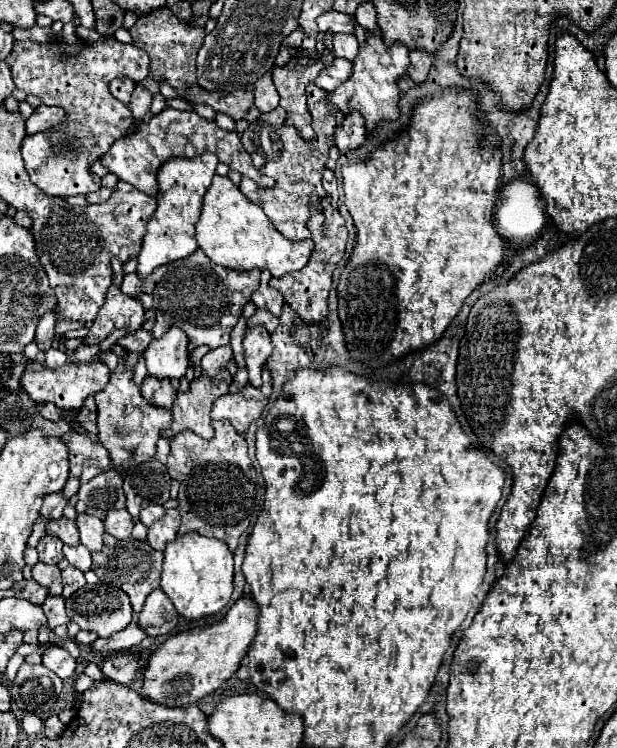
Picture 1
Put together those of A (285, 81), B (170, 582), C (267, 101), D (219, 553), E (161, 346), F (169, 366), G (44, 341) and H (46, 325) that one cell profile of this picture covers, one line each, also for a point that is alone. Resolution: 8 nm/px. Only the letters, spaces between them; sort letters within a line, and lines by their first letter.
A
B D
C
E F
G H

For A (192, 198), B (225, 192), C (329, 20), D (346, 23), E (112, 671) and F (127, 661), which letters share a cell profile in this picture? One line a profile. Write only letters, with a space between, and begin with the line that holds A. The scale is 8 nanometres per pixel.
A
B
C D
E F

